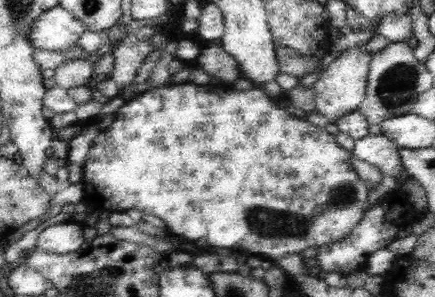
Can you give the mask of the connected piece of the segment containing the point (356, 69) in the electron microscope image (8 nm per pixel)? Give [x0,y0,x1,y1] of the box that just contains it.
[311,46,372,123]

